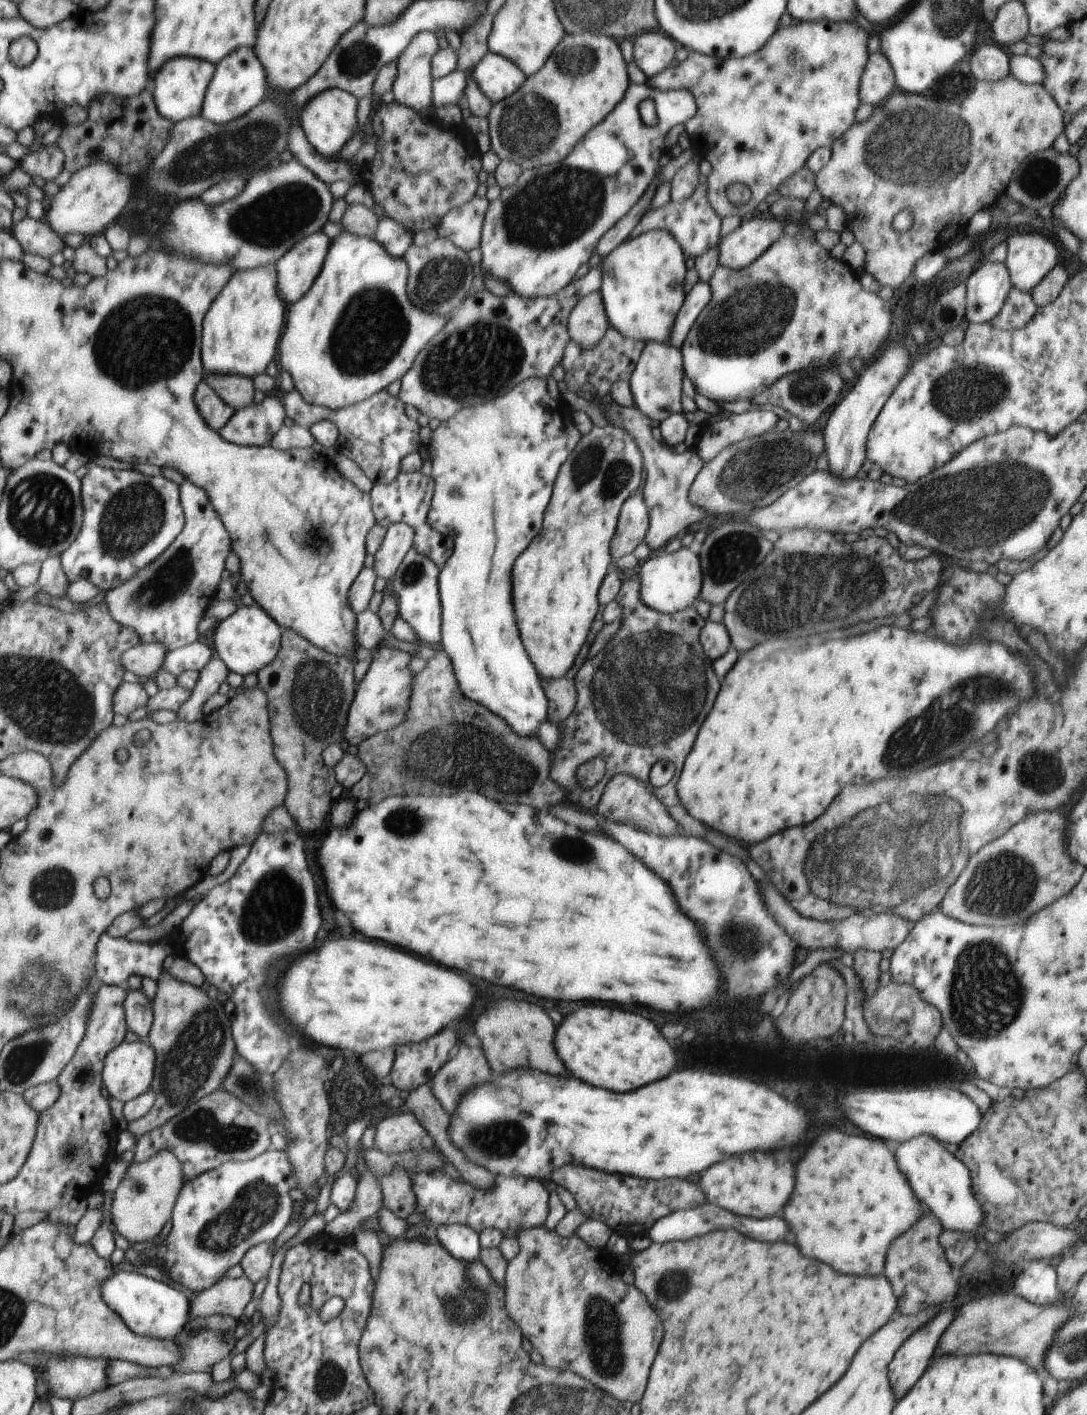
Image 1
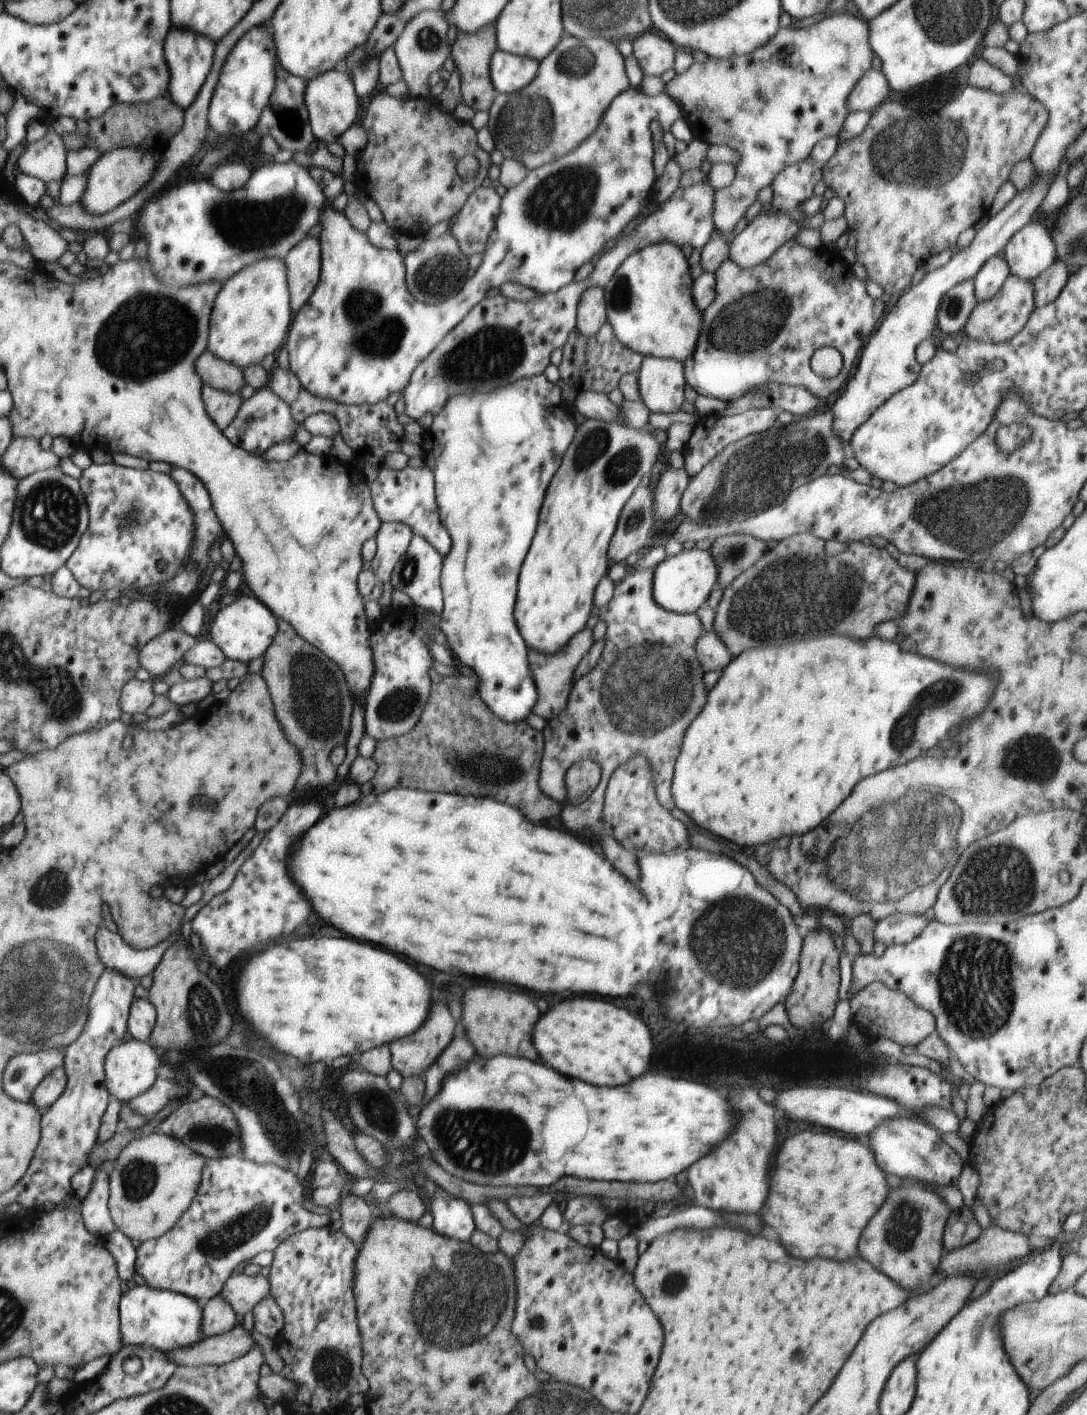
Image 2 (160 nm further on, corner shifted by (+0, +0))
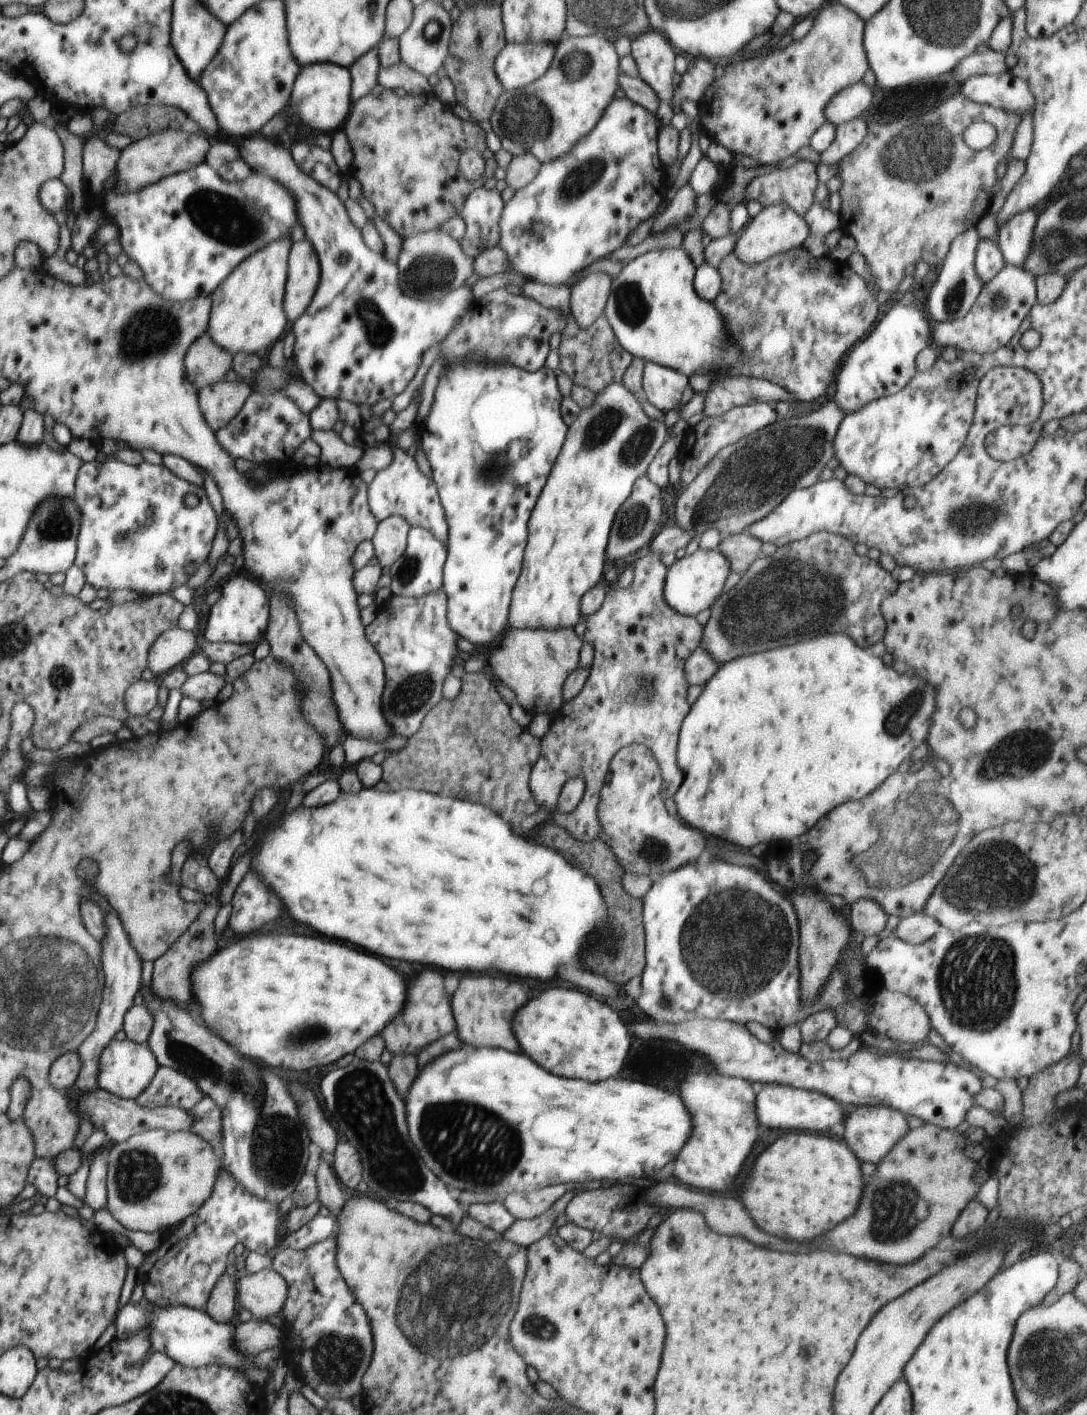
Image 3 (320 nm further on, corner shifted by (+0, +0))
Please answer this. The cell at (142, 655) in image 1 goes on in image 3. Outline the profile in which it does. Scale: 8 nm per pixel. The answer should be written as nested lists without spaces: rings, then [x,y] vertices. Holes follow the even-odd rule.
[[[178,626],[166,630],[154,642],[149,655],[149,668],[154,679],[160,679],[175,667],[182,666],[197,650],[194,632]]]

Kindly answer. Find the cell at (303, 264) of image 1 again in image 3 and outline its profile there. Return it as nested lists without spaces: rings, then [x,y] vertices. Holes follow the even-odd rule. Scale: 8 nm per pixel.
[[[308,240],[293,242],[287,263],[284,313],[290,324],[298,320],[312,301],[320,283],[317,253]]]

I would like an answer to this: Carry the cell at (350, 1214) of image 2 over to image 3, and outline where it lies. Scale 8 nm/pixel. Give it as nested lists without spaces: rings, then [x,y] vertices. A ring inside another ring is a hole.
[[[320,1159],[320,1162],[318,1162],[318,1170],[316,1170],[315,1176],[316,1180],[318,1180],[318,1199],[337,1221],[344,1204],[348,1202],[340,1187],[340,1180],[334,1176],[331,1166],[323,1159]]]

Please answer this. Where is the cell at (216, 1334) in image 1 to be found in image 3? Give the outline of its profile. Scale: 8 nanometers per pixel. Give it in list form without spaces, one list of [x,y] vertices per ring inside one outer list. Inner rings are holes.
[[[228,1274],[212,1280],[206,1312],[216,1322],[228,1324],[236,1310],[236,1280]]]

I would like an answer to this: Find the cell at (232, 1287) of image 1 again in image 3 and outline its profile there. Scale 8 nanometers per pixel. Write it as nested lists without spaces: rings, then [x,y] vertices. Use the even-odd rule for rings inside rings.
[[[263,1269],[256,1274],[240,1276],[236,1298],[241,1307],[249,1310],[253,1319],[264,1320],[281,1313],[286,1302],[286,1280],[273,1269]]]

